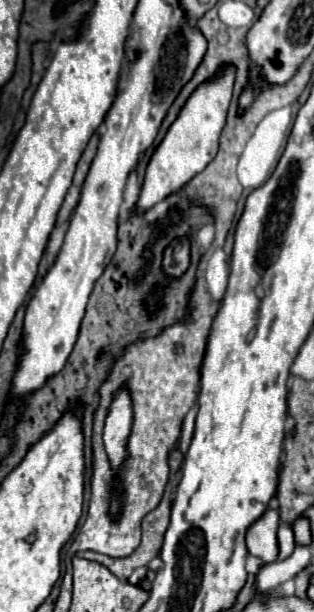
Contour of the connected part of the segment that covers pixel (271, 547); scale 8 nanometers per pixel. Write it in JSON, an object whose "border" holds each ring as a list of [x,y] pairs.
{"border":[[[266,510],[266,514],[248,528],[246,542],[252,556],[262,558],[262,562],[274,562],[278,558],[278,524],[280,516],[276,510]]]}

